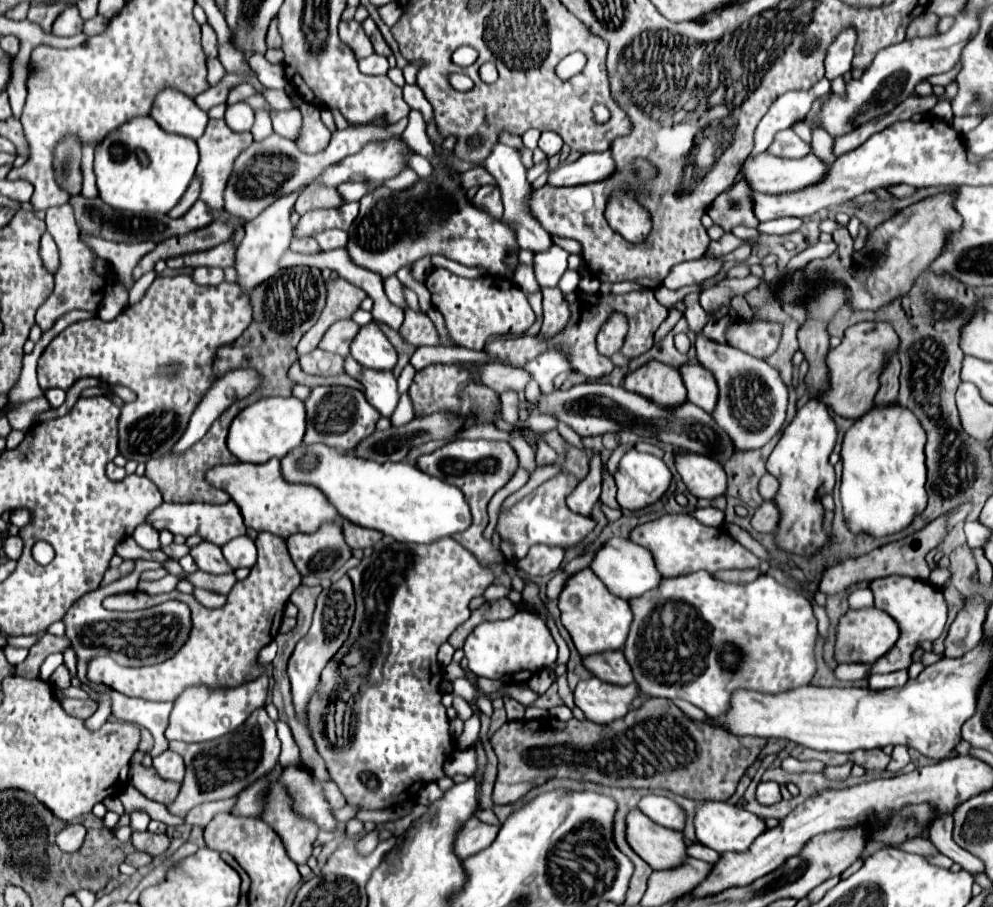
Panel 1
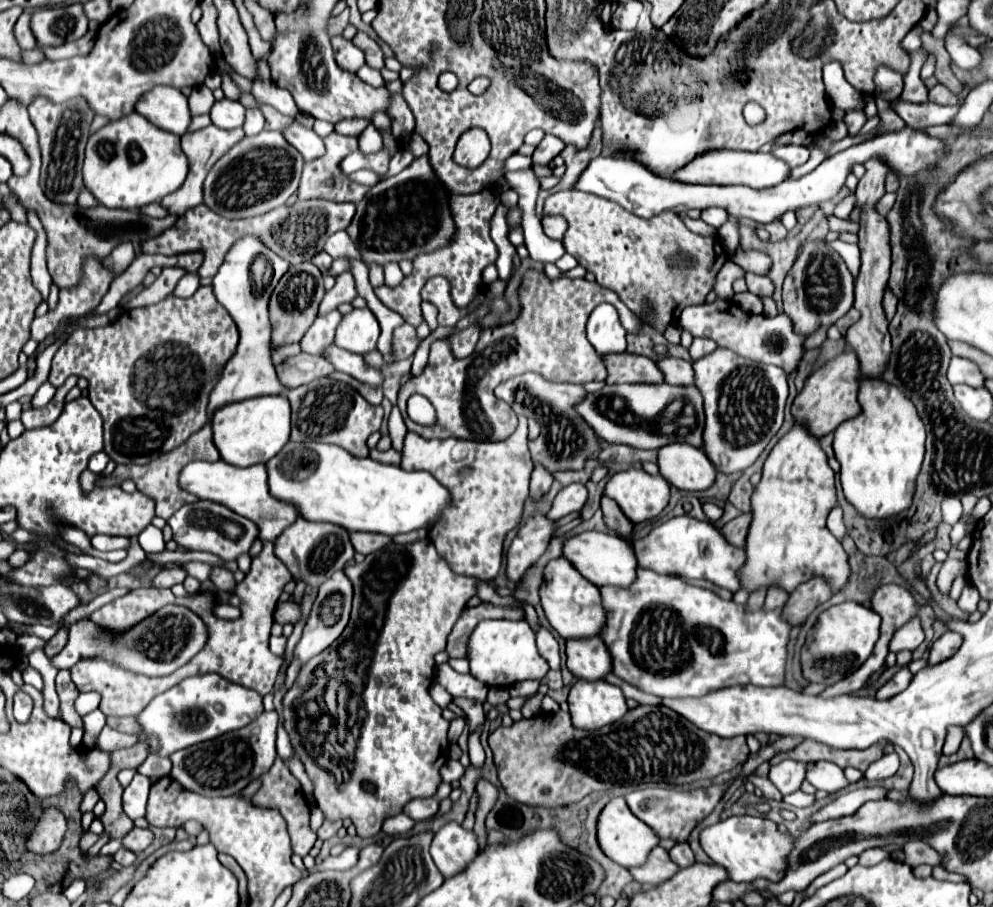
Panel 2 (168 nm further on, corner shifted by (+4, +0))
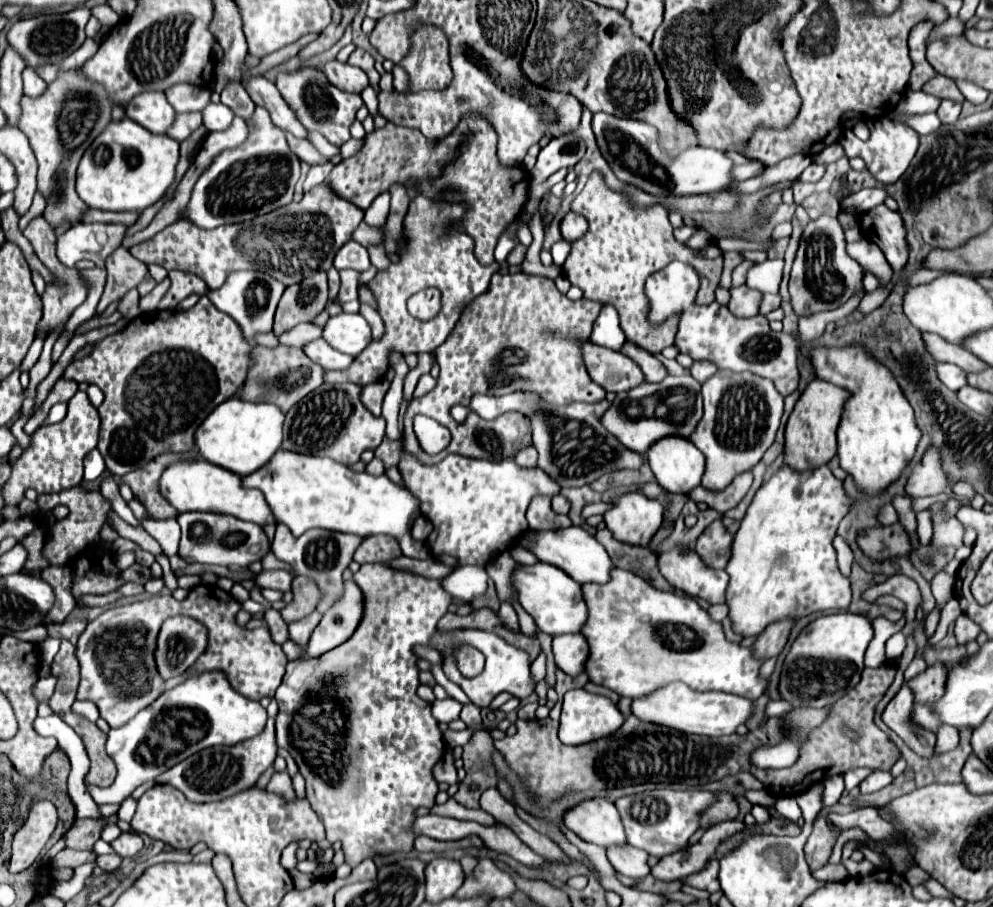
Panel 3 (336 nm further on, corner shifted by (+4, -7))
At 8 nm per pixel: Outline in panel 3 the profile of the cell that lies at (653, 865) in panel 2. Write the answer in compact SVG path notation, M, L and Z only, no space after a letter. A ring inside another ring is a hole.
M624 846L624 848L608 848L608 860L614 866L618 874L630 876L630 878L646 878L650 876L650 864L648 864L650 854L634 848L634 846Z

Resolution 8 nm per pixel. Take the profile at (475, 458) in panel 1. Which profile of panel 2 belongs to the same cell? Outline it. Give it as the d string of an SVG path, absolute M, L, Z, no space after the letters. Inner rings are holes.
M520 415L518 429L500 443L466 439L426 441L408 431L400 467L406 471L428 471L452 497L452 505L440 513L440 521L428 531L428 539L436 545L440 557L452 565L454 573L492 581L502 565L502 543L522 521L528 481L534 469L534 461L528 453L526 417Z

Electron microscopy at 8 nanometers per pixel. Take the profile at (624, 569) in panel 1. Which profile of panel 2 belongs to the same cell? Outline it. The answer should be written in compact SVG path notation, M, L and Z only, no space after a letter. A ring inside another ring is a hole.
M584 531L580 535L568 537L562 543L562 555L594 585L620 585L628 587L636 579L636 555L634 549L616 535L606 535L598 531Z

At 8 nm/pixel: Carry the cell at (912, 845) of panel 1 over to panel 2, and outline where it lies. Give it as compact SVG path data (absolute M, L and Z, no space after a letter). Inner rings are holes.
M866 849L862 855L860 855L860 865L864 865L864 867L872 867L872 865L876 865L876 863L880 863L882 859L886 859L888 857L888 851L886 849Z

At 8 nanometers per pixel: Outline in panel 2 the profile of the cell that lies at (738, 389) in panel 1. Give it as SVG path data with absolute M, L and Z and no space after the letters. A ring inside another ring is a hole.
M716 349L694 361L692 367L696 387L704 397L704 453L718 473L740 473L760 457L768 441L782 427L788 399L786 375L776 365L754 363L730 349Z

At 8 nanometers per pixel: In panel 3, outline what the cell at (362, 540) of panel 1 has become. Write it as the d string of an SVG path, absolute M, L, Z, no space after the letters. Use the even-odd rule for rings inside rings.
M368 536L362 540L362 544L354 552L354 560L358 564L364 562L392 562L394 558L400 558L400 546L392 536Z

